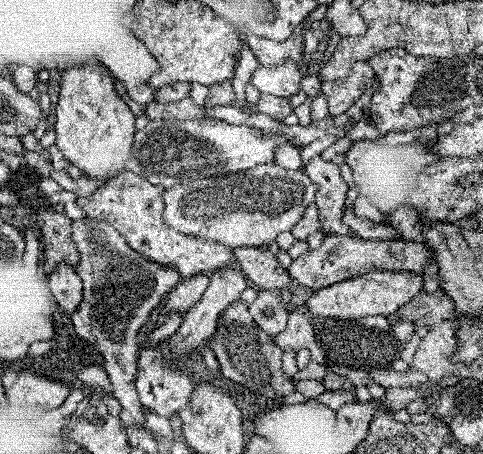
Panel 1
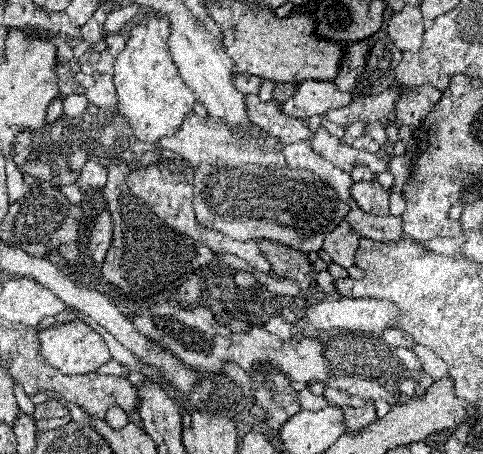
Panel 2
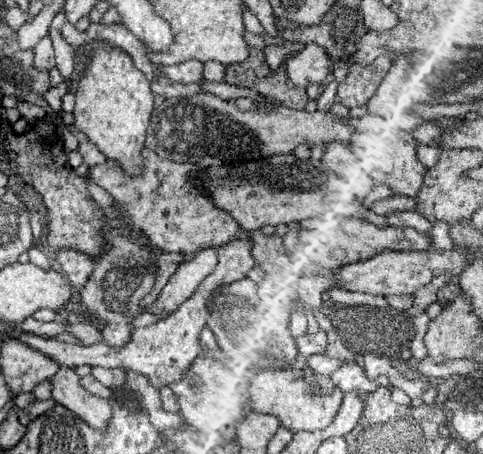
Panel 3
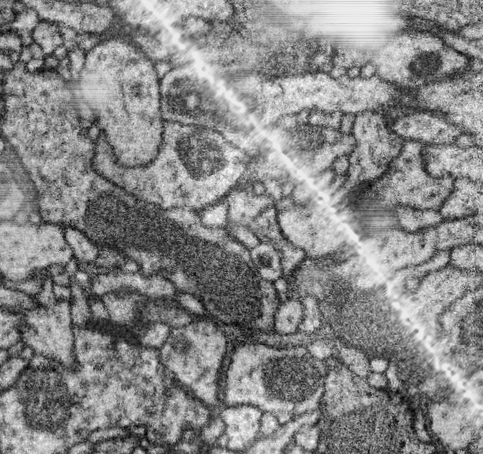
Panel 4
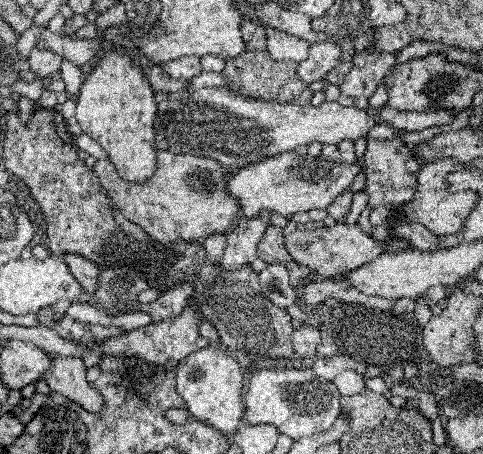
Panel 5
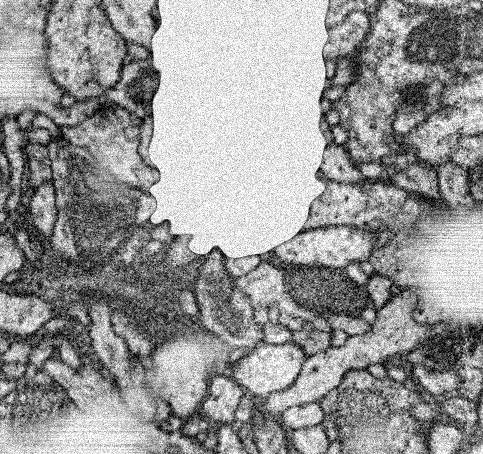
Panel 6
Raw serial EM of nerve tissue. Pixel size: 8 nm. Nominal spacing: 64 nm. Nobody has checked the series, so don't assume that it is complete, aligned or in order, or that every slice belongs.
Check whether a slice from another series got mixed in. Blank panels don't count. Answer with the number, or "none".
none

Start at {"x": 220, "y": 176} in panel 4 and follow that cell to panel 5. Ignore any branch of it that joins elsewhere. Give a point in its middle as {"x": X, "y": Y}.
{"x": 189, "y": 199}

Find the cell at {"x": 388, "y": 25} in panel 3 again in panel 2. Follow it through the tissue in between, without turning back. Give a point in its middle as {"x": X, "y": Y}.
{"x": 406, "y": 29}

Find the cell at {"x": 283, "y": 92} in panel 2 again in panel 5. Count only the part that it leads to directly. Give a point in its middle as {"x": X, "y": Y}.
{"x": 254, "y": 74}

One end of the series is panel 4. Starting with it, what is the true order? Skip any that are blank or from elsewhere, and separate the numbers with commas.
4, 5, 3, 1, 6, 2

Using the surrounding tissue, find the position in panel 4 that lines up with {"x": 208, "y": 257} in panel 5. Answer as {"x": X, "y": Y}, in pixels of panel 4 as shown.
{"x": 201, "y": 231}

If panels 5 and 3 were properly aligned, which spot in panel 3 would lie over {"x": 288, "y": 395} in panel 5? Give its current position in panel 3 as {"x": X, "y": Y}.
{"x": 291, "y": 389}

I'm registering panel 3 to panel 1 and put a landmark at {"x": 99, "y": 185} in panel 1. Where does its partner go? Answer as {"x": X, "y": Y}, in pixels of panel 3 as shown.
{"x": 114, "y": 157}

